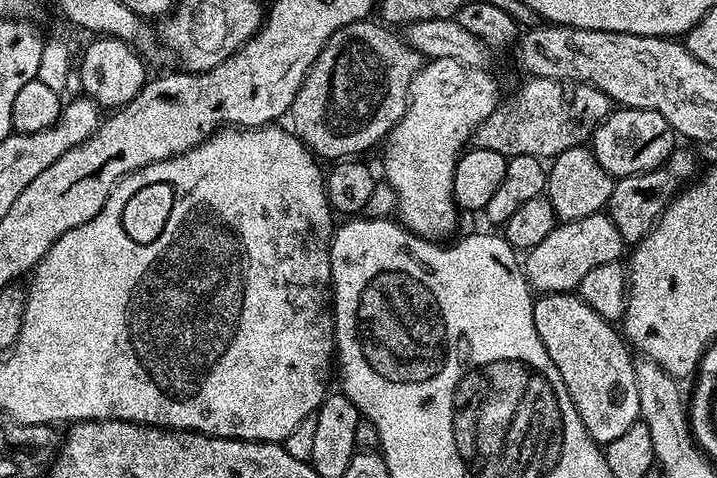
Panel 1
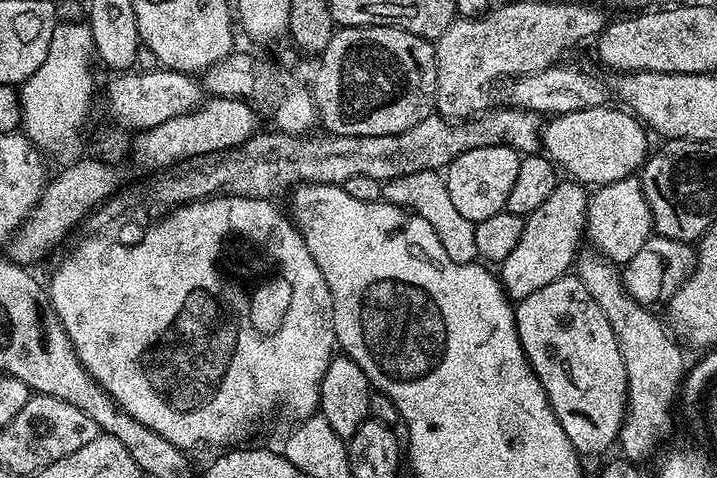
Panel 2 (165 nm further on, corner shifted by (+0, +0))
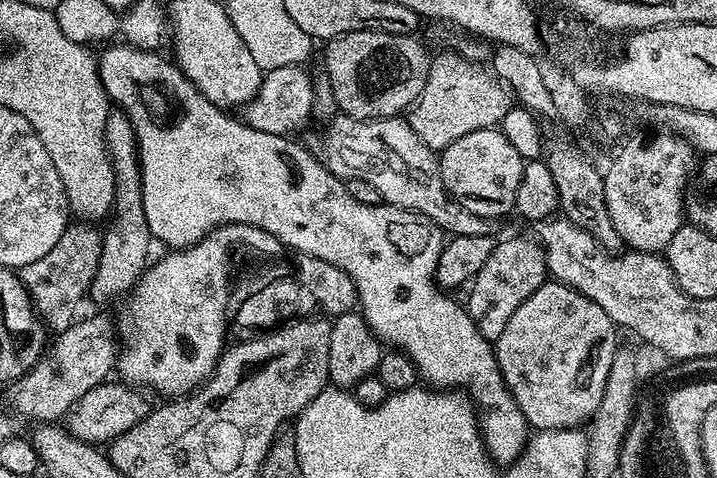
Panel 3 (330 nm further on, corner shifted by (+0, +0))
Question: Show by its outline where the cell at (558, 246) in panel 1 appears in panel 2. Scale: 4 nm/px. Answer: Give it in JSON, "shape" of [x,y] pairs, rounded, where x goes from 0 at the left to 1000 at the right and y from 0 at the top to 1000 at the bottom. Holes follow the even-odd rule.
{"shape":[[[883,364],[862,381],[835,387],[824,404],[820,423],[819,500],[826,500],[824,517],[844,544],[868,556],[895,523],[904,496],[911,492],[912,471],[901,406],[895,406],[891,366]]]}

